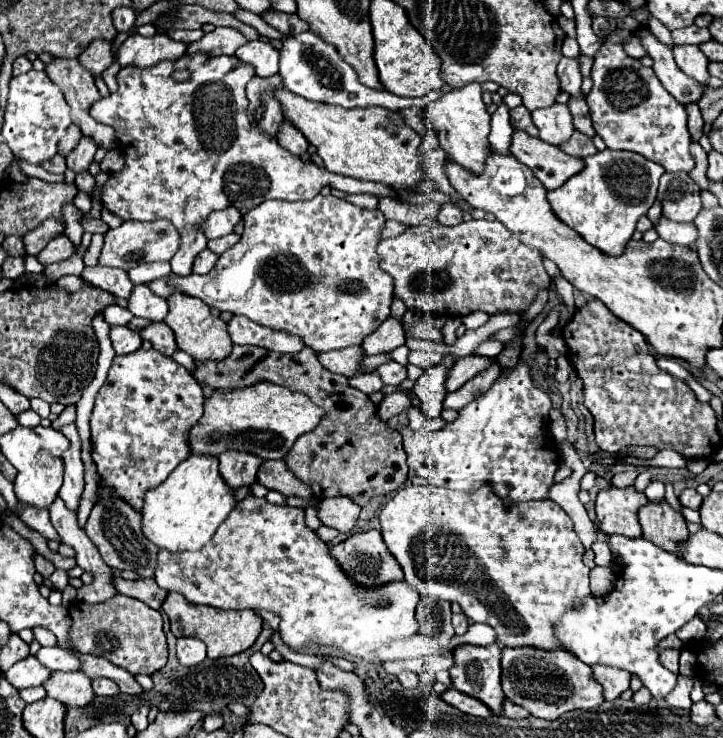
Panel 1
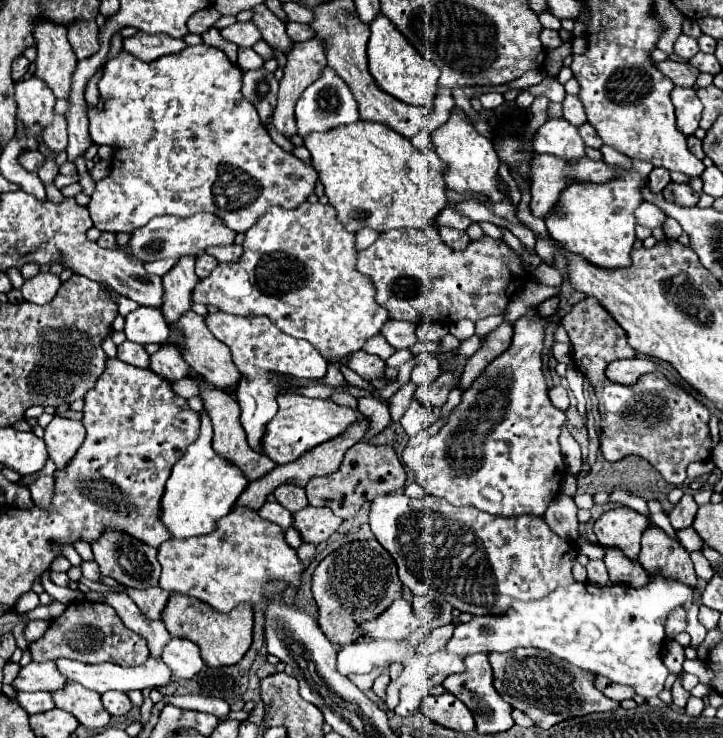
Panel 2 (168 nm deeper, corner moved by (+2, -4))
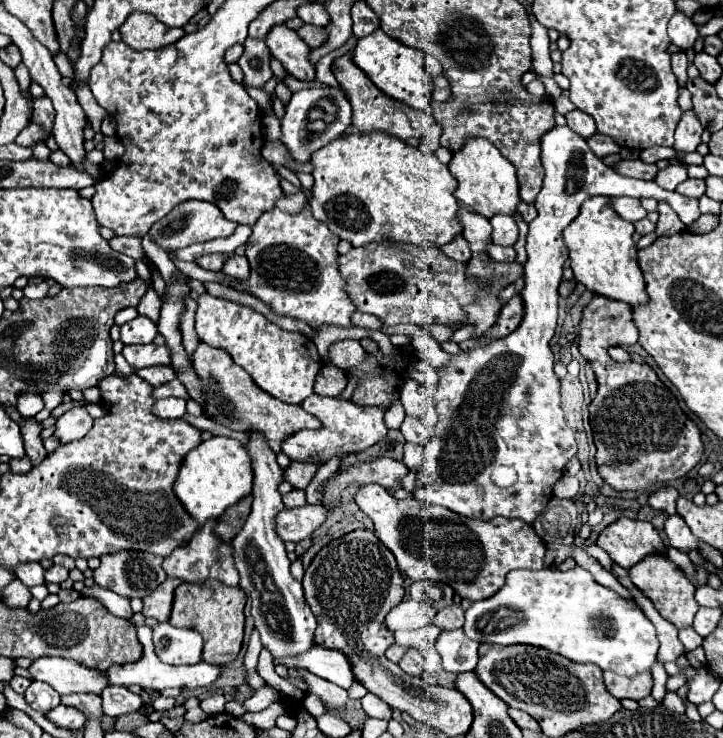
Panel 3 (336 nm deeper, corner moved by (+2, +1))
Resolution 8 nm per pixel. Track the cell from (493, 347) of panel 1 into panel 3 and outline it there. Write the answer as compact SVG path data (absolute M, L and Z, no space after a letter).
M313 393L311 397L307 397L303 401L303 409L307 413L315 415L323 423L323 427L321 429L301 429L301 431L289 435L281 443L281 451L293 461L309 461L309 459L317 457L321 463L325 463L327 459L331 459L337 453L363 451L363 449L375 445L377 441L381 441L389 431L385 419L383 419L383 415L385 415L383 407L375 407L375 405L361 407L361 405L355 405L353 401L321 397L321 395Z

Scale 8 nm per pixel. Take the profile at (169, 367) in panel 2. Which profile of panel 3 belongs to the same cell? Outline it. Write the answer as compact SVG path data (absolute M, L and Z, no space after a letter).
M155 365L155 367L147 367L139 371L139 377L143 377L147 383L151 383L153 387L159 387L171 379L175 379L175 371L169 365Z

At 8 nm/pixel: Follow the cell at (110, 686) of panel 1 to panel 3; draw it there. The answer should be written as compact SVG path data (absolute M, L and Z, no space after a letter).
M105 687L103 693L103 711L109 717L121 717L141 709L141 695L131 693L127 687Z

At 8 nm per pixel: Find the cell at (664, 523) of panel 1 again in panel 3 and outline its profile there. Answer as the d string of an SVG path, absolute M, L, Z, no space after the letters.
M651 553L643 561L639 561L633 569L629 569L631 581L655 603L657 611L671 621L675 627L689 627L693 623L693 617L699 609L695 601L695 587L689 583L687 575L679 565L675 565L667 555L663 553Z

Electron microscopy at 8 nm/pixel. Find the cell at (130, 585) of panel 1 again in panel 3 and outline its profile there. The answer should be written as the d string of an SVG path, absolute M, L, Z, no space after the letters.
M165 579L151 595L143 597L143 615L153 617L157 621L167 621L171 613L171 603L173 603L173 591L175 587L181 585L179 579Z

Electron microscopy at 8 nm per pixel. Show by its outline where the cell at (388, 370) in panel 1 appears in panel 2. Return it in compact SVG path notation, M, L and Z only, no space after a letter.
M363 350L349 354L349 362L347 362L347 366L365 380L375 380L375 378L381 378L385 374L385 362L379 356L367 354Z

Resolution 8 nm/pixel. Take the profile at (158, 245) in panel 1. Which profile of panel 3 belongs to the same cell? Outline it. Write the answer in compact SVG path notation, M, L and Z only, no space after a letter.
M185 201L183 205L177 205L171 213L167 213L163 219L159 219L151 229L149 229L149 237L153 237L153 241L165 249L165 251L175 251L181 247L187 247L191 243L203 243L203 241L211 241L217 237L229 237L231 233L235 233L237 223L227 221L225 215L207 201Z

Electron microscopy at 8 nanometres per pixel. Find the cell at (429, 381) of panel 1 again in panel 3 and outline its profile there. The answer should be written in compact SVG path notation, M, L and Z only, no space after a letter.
M405 417L403 425L401 425L401 433L403 433L405 441L425 445L425 443L429 443L433 429L425 427L425 425L419 421L419 417Z

